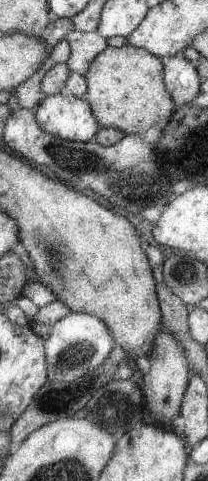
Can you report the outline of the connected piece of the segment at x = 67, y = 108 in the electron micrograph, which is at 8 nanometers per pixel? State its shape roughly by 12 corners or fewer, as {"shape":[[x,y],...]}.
{"shape":[[72,95],[46,97],[41,129],[87,143],[102,127],[92,105]]}

